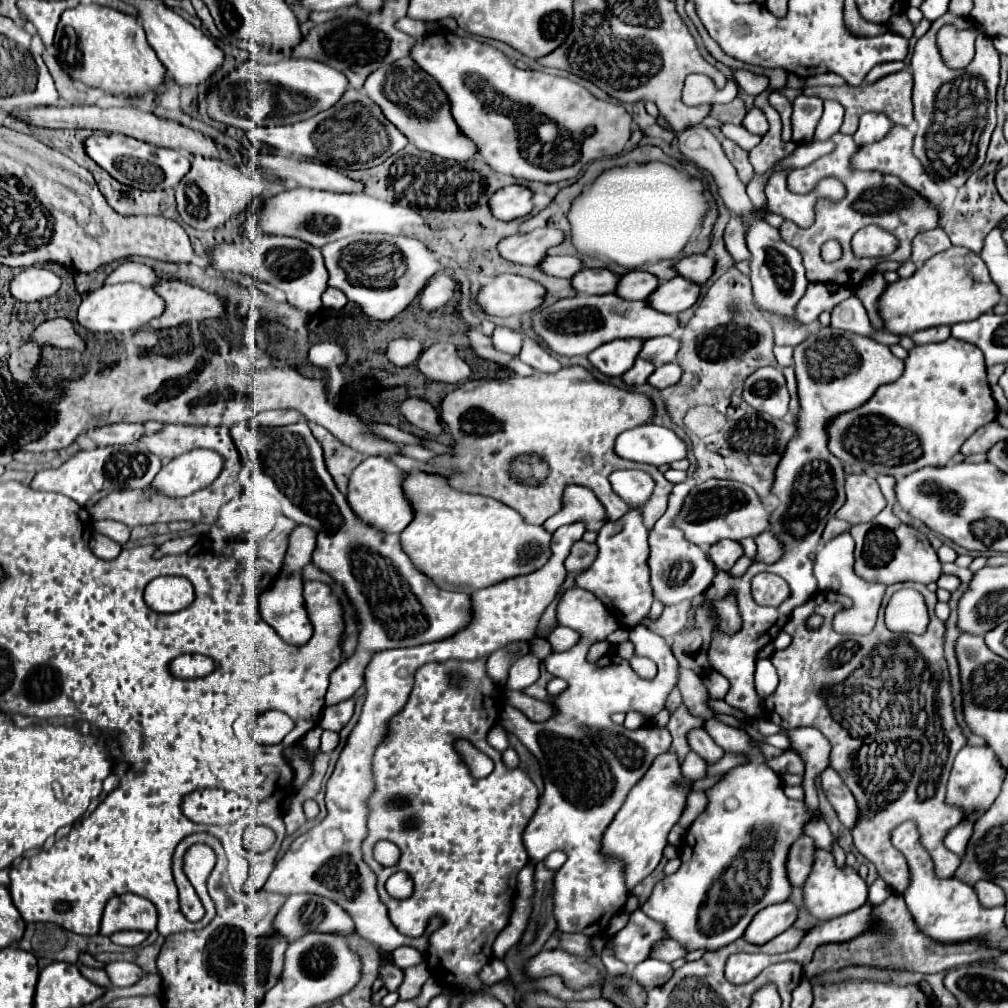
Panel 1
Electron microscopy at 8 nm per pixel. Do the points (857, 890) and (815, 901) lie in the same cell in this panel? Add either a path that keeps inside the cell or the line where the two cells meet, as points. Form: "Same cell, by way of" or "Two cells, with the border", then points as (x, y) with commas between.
Same cell, by way of (833, 893)

